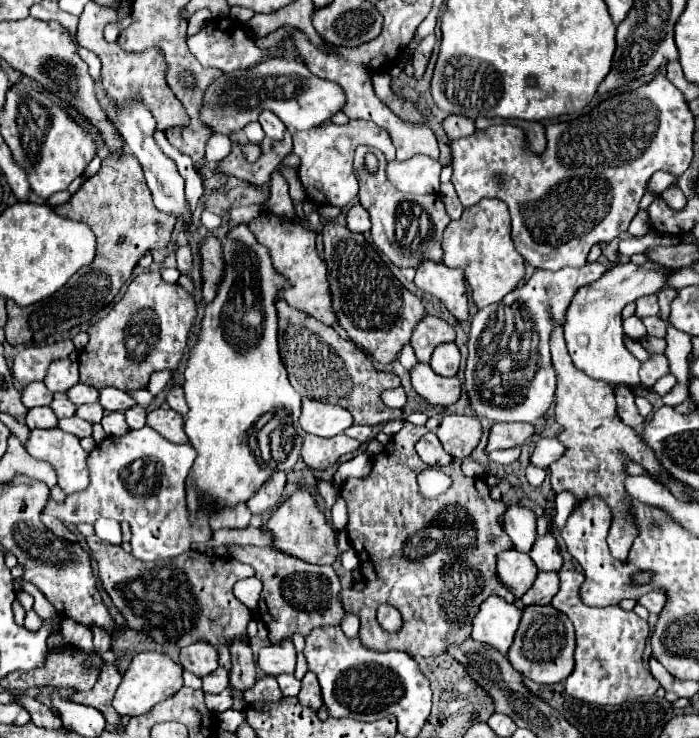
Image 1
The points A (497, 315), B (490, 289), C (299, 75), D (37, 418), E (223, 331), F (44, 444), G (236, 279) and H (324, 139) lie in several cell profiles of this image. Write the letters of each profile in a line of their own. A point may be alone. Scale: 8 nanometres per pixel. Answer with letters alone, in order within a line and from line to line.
A
B
C
D
E G
F
H

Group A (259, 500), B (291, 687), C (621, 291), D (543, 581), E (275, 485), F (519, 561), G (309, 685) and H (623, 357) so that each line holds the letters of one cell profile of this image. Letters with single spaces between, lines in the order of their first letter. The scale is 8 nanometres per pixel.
A E
B
C H
D
F
G

